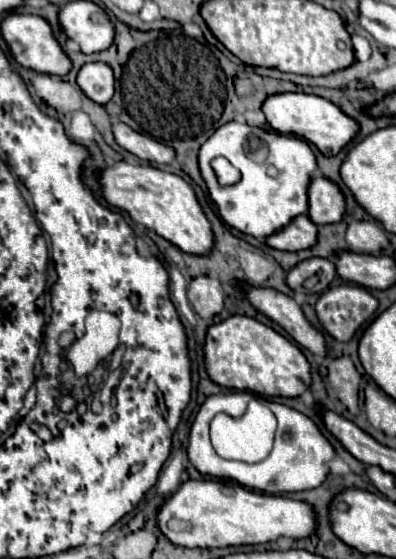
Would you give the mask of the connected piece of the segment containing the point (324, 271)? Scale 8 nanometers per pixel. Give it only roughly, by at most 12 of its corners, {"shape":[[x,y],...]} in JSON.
{"shape":[[312,257],[286,273],[296,293],[322,293],[336,277],[330,259]]}

